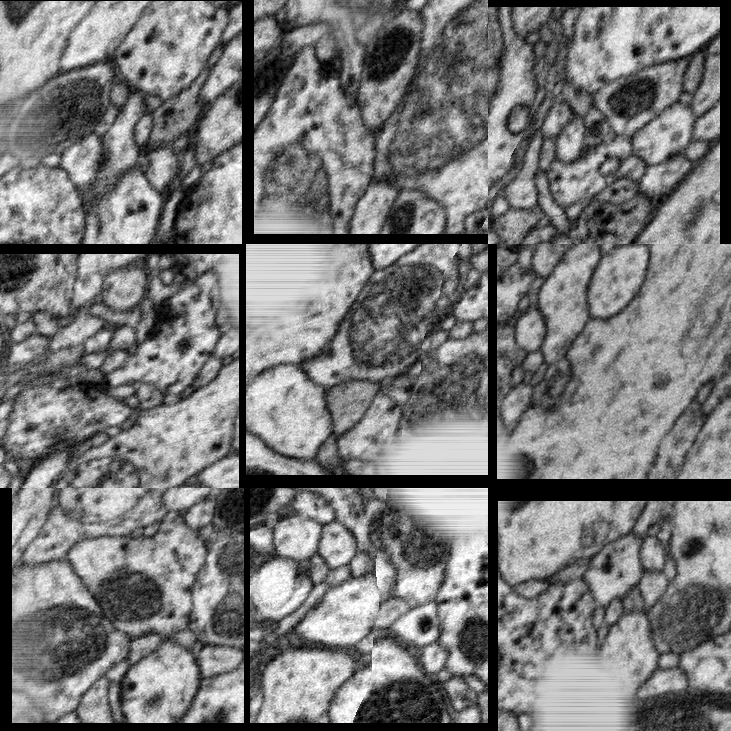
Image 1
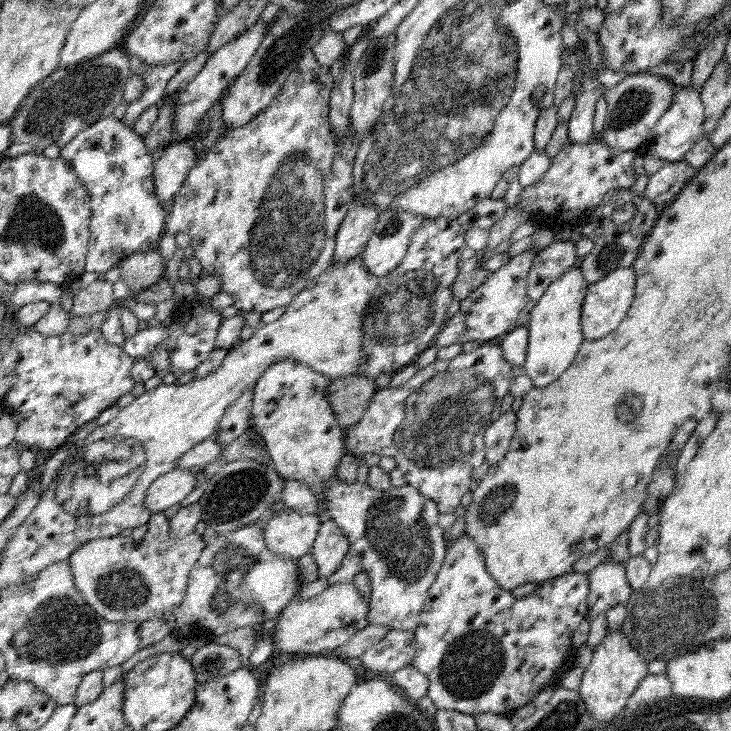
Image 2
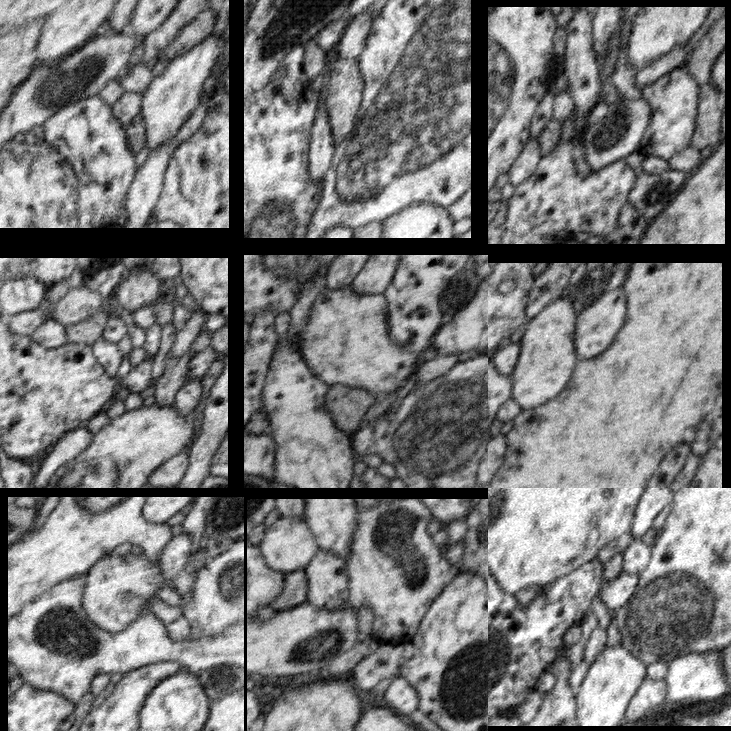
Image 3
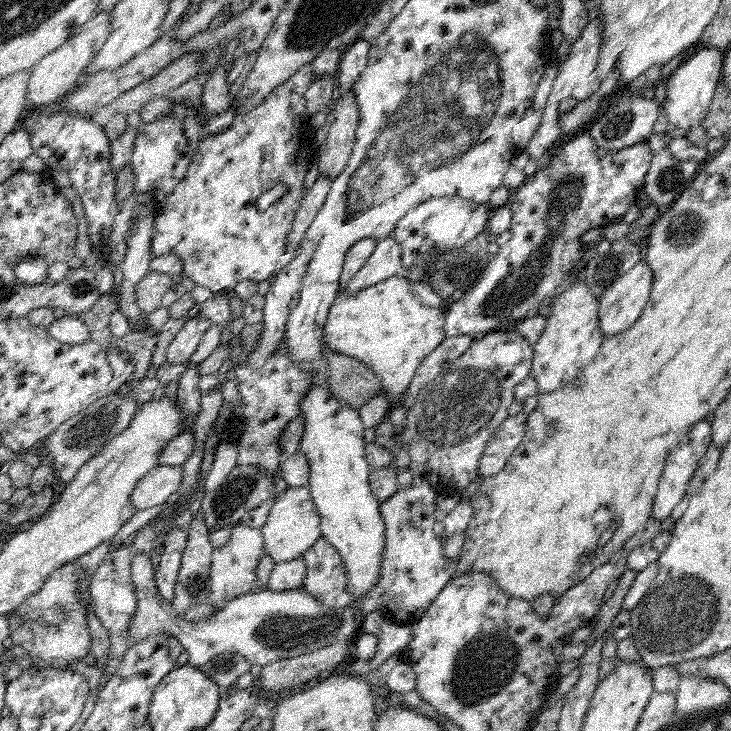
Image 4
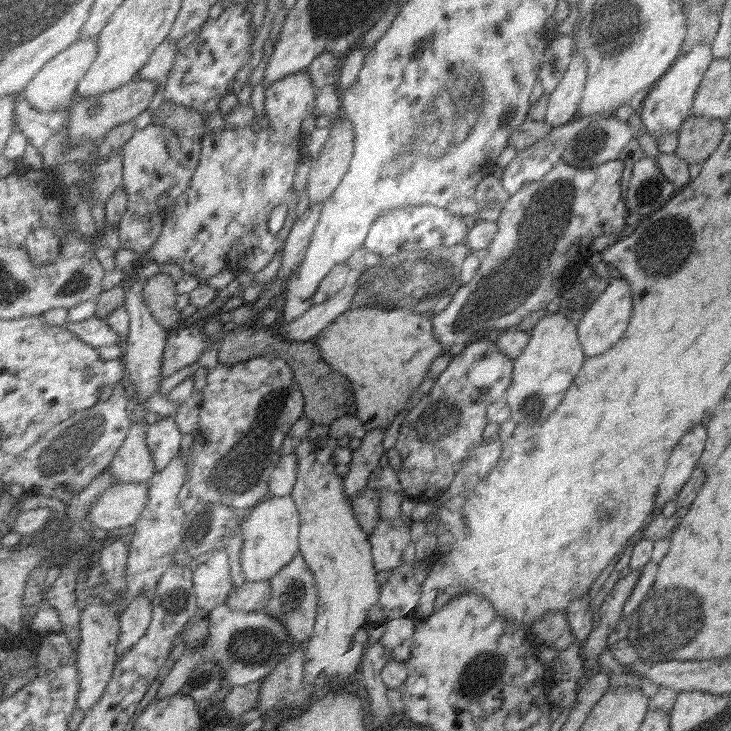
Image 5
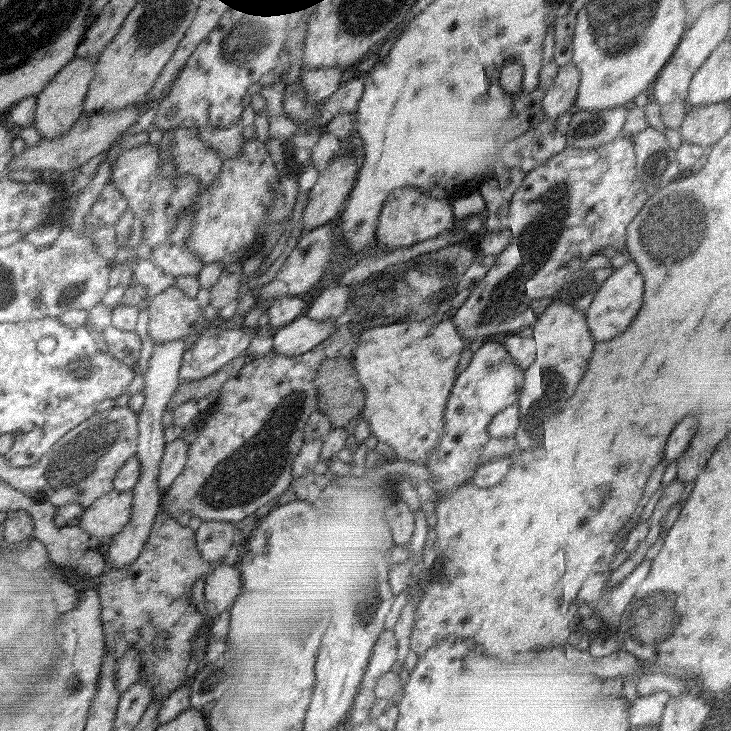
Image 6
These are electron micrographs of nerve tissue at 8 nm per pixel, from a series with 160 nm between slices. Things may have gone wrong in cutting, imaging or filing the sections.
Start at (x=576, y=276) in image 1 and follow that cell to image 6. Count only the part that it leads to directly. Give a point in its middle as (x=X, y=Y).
(x=554, y=356)

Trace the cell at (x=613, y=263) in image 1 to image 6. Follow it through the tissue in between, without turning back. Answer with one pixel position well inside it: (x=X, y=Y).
(x=616, y=302)

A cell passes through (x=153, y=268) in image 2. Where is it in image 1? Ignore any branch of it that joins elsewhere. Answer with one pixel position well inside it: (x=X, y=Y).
(x=126, y=288)

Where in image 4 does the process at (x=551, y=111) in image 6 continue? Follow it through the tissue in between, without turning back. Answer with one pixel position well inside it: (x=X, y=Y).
(x=575, y=76)

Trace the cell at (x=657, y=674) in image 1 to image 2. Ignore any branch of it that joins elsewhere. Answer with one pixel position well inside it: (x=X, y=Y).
(x=655, y=687)

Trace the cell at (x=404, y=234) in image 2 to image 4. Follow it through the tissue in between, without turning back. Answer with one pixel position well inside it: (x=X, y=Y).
(x=385, y=261)

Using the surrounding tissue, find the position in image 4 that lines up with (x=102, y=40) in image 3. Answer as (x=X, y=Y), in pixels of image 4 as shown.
(x=105, y=65)

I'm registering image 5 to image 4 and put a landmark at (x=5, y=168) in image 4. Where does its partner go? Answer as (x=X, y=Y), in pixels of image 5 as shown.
(x=8, y=166)

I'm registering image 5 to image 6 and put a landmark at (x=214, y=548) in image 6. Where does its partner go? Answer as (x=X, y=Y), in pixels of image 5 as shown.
(x=203, y=541)

